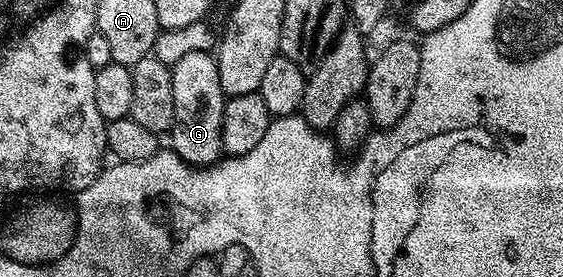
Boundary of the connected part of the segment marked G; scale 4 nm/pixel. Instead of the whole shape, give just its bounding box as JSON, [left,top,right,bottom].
[169,51,225,167]

